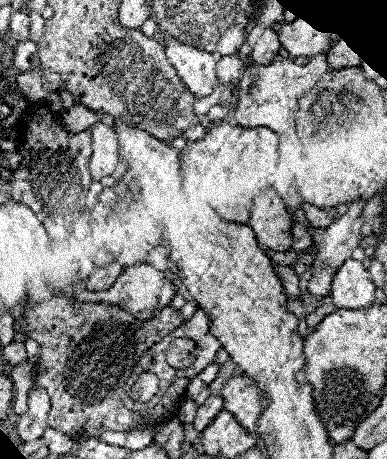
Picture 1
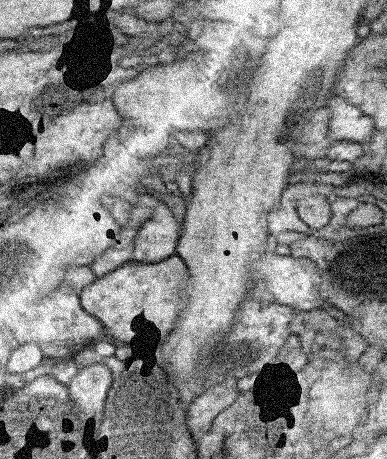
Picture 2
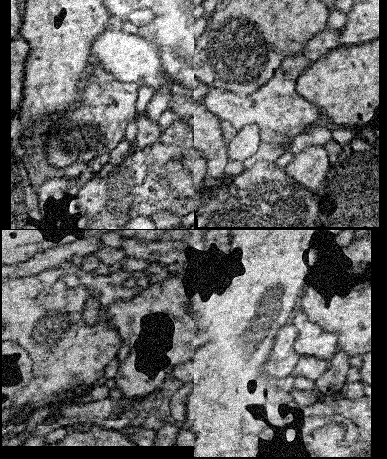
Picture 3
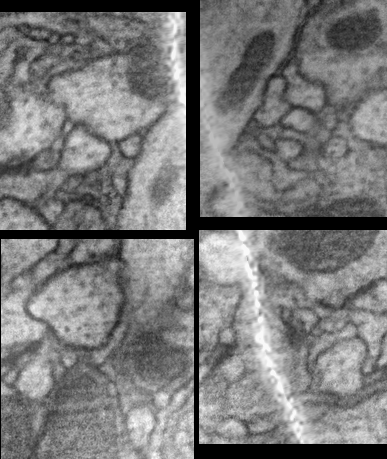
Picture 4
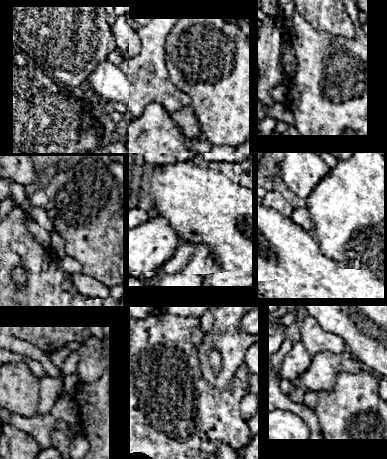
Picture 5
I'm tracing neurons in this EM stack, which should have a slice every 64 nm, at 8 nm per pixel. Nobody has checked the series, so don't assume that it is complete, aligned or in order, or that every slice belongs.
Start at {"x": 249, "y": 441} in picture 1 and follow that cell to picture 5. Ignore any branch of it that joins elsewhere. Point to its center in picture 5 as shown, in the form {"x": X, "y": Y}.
{"x": 323, "y": 368}

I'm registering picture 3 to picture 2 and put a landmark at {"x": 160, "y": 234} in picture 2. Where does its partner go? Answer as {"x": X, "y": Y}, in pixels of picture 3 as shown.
{"x": 372, "y": 15}

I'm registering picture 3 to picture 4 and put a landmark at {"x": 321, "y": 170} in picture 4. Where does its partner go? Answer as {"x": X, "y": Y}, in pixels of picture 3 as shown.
{"x": 338, "y": 416}

